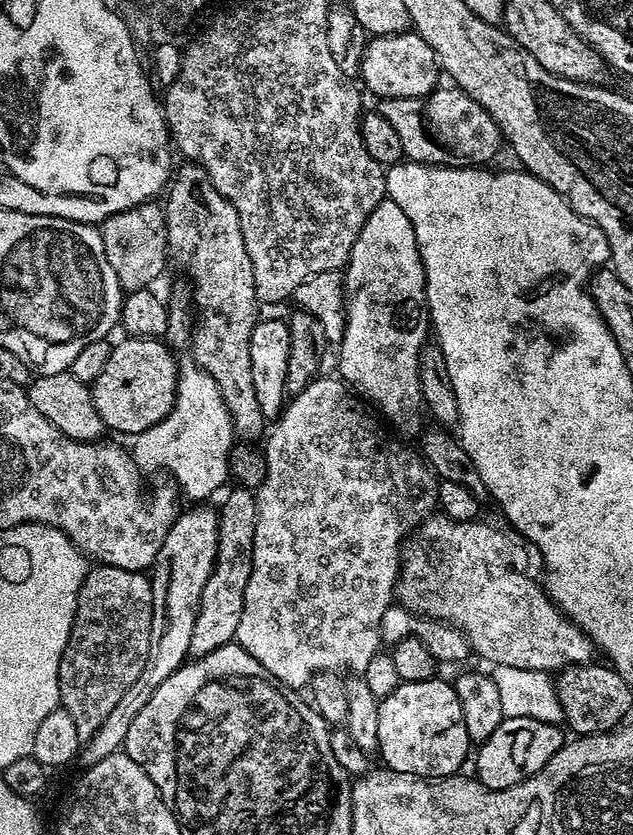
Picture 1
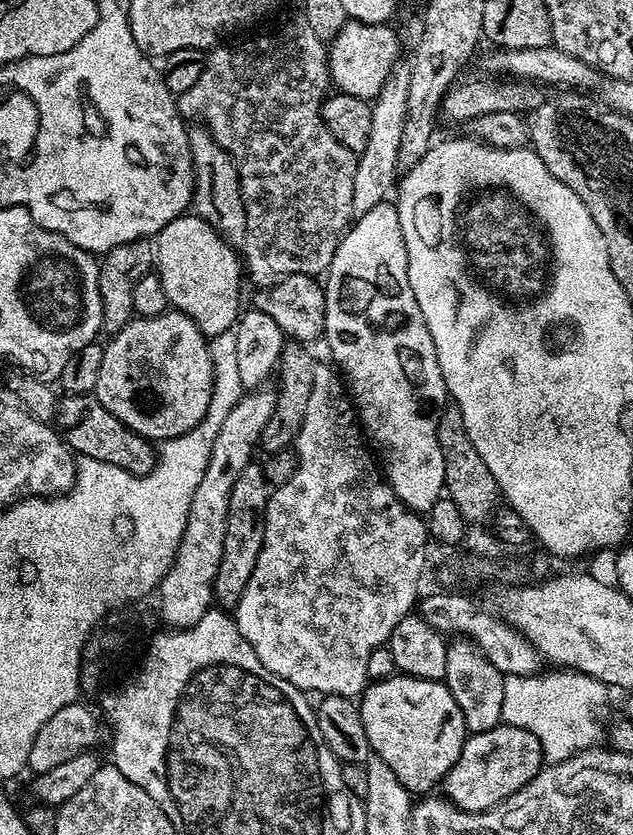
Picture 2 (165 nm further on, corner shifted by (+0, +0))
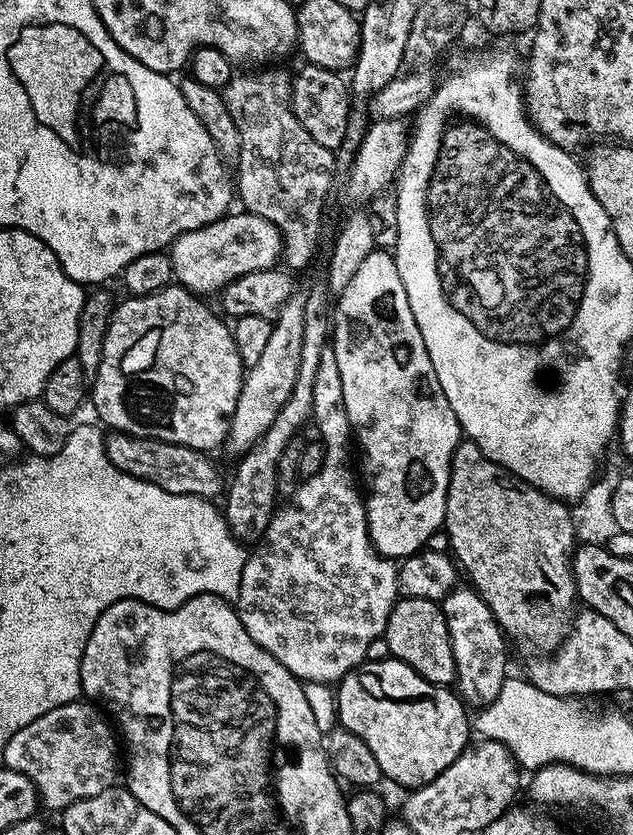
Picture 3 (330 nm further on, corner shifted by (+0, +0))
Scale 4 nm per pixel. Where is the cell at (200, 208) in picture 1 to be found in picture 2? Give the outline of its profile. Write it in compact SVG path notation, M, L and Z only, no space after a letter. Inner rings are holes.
M196 122L188 128L188 145L192 155L192 202L191 211L204 219L225 243L243 245L246 238L246 206L240 193L240 175L235 162L210 134L207 126Z

